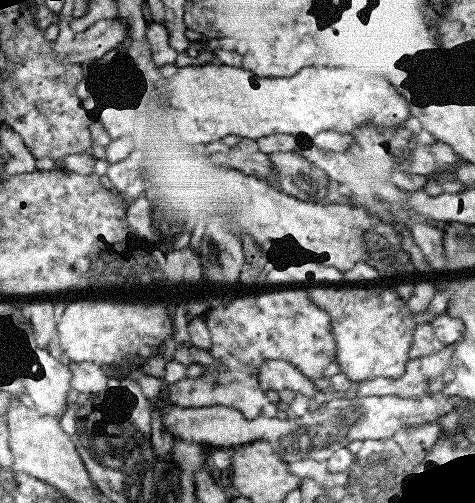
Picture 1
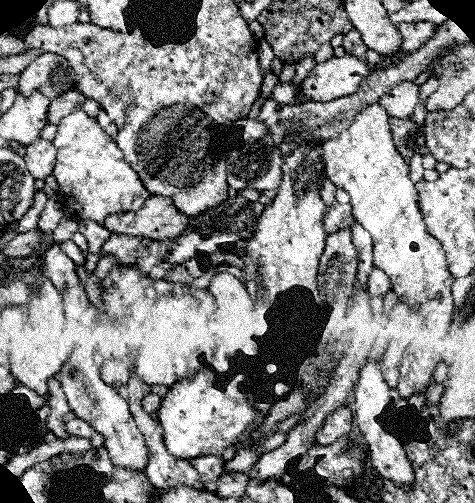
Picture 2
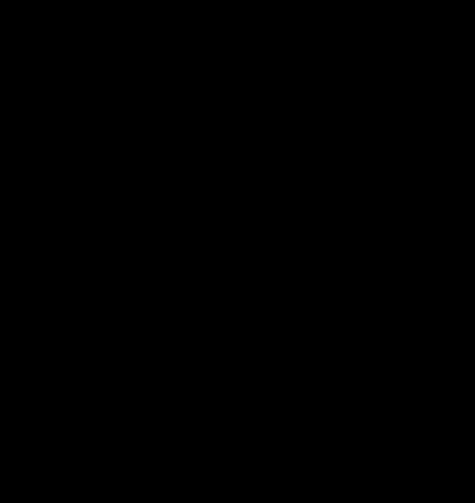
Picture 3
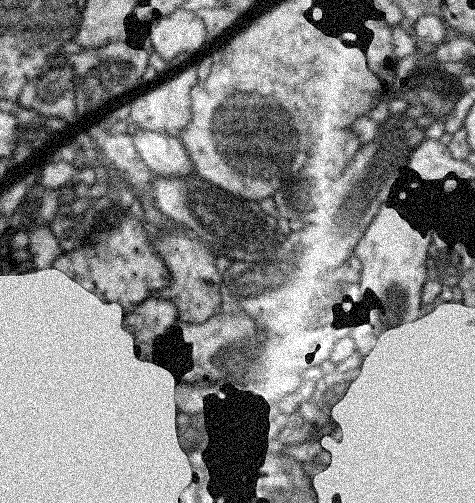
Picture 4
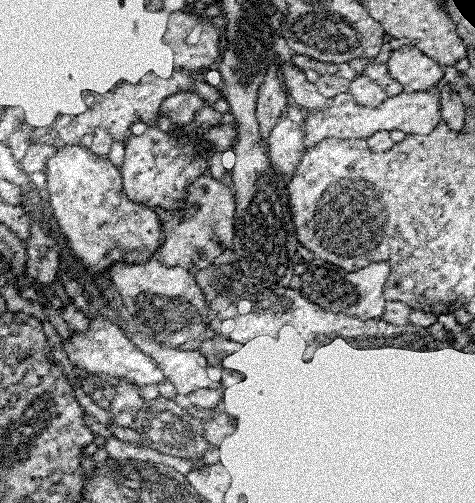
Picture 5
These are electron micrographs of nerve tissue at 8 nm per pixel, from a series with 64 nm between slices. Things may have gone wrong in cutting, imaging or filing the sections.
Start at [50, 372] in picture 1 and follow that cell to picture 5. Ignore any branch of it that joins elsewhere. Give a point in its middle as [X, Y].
[414, 70]

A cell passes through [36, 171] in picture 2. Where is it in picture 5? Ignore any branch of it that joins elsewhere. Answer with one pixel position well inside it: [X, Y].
[366, 93]

